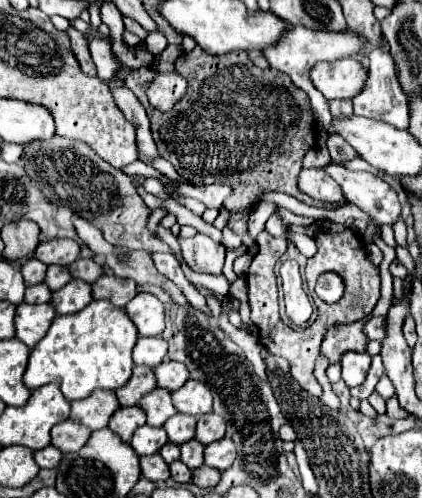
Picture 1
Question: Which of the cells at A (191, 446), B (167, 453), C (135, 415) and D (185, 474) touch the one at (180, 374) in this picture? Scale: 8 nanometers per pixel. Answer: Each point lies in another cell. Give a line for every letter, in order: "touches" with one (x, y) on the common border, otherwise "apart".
A: apart
B: apart
C: apart
D: apart

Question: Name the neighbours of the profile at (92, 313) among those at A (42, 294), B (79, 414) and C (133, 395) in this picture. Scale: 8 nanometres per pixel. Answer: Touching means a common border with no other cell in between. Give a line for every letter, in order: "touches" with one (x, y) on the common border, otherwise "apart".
A: apart
B: touches (91, 392)
C: touches (127, 380)

